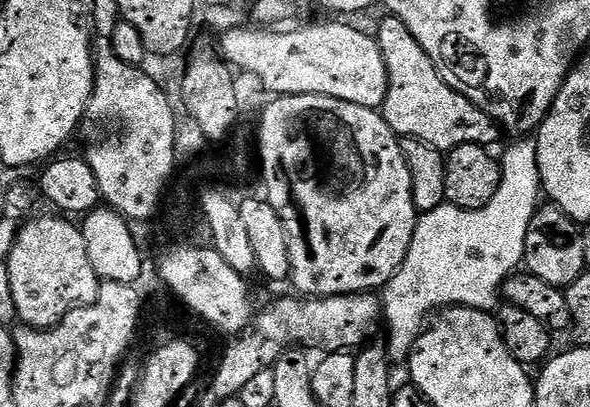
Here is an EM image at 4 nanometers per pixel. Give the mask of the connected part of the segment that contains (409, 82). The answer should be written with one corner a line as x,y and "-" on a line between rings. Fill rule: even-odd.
386,17
376,30
376,38
386,52
386,67
390,73
390,91
380,114
395,135
418,139
443,153
449,153
460,145
491,145
497,141
499,124
471,99
446,84
438,72
438,63
415,41
400,20

